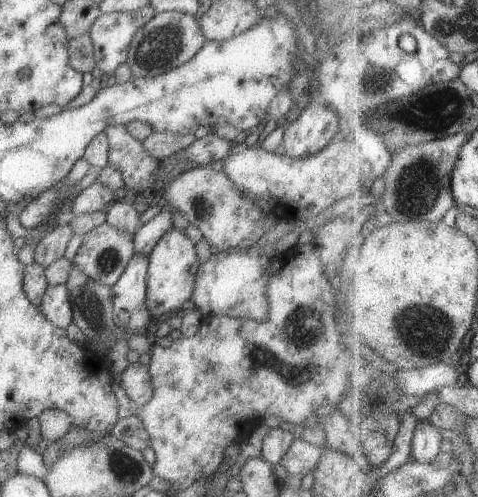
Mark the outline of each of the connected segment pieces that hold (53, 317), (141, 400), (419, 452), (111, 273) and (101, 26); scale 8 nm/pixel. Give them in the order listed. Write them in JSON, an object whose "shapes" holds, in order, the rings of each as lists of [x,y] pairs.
{"shapes":[[[[65,284],[48,285],[40,310],[54,326],[66,330],[67,326],[73,323],[68,287]]],[[[130,363],[120,374],[121,384],[132,402],[139,407],[145,405],[153,395],[149,365]]],[[[426,420],[419,422],[412,439],[412,451],[414,460],[422,464],[428,464],[435,460],[442,452],[442,436],[438,428]]],[[[104,221],[83,235],[83,243],[73,262],[88,278],[112,288],[125,273],[134,254],[133,237]]],[[[148,3],[136,12],[100,13],[92,23],[90,36],[94,58],[100,70],[112,74],[127,62],[132,37],[154,18],[157,10]]]]}

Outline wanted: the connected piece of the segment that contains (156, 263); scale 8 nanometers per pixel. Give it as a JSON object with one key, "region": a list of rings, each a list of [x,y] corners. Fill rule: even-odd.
{"region":[[[170,227],[156,243],[149,256],[147,270],[147,305],[153,319],[164,319],[182,310],[182,304],[195,294],[195,282],[200,266],[195,245],[185,232]]]}

